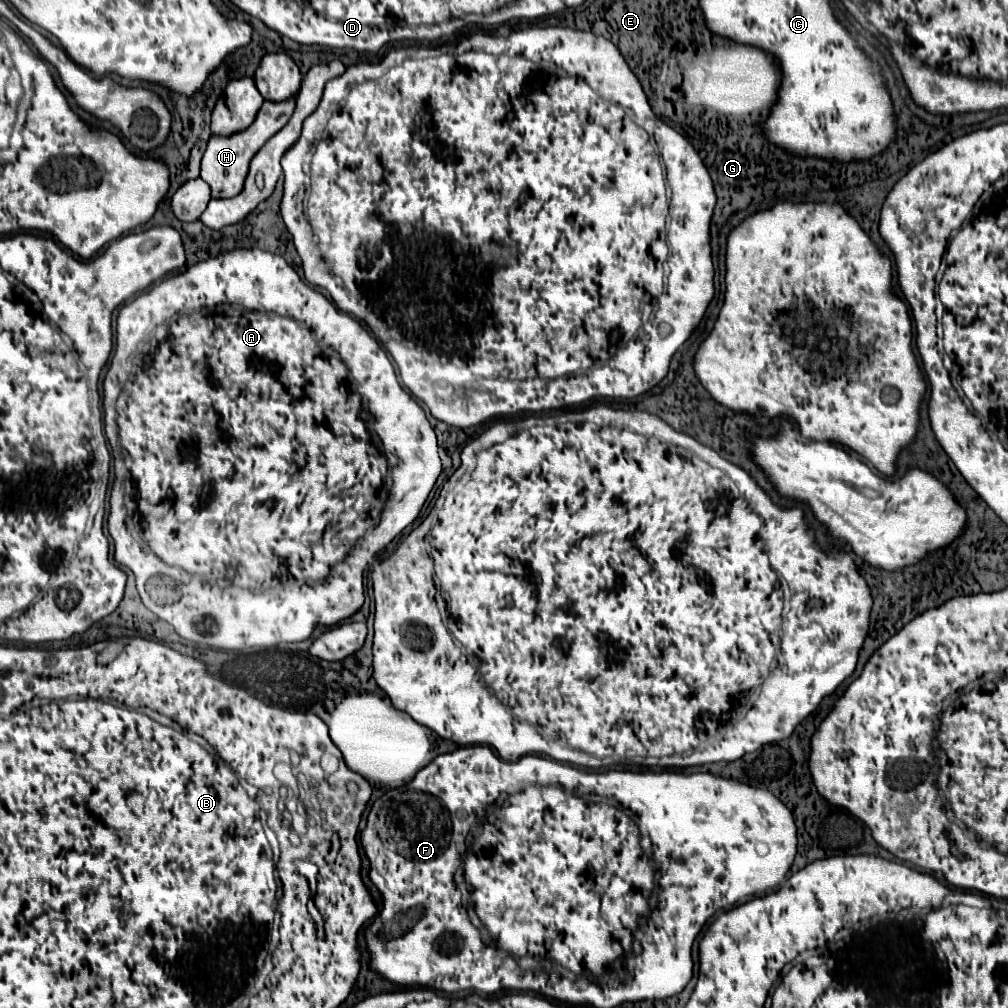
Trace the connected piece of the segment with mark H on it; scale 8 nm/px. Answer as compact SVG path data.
M288 98L288 100L282 100L282 102L266 100L262 104L260 112L258 112L256 120L246 130L236 132L232 136L218 136L218 134L210 136L204 158L202 158L202 174L200 174L200 178L210 184L212 198L232 198L242 190L252 156L260 150L260 146L268 138L272 138L290 120L292 112L294 112L294 98Z

